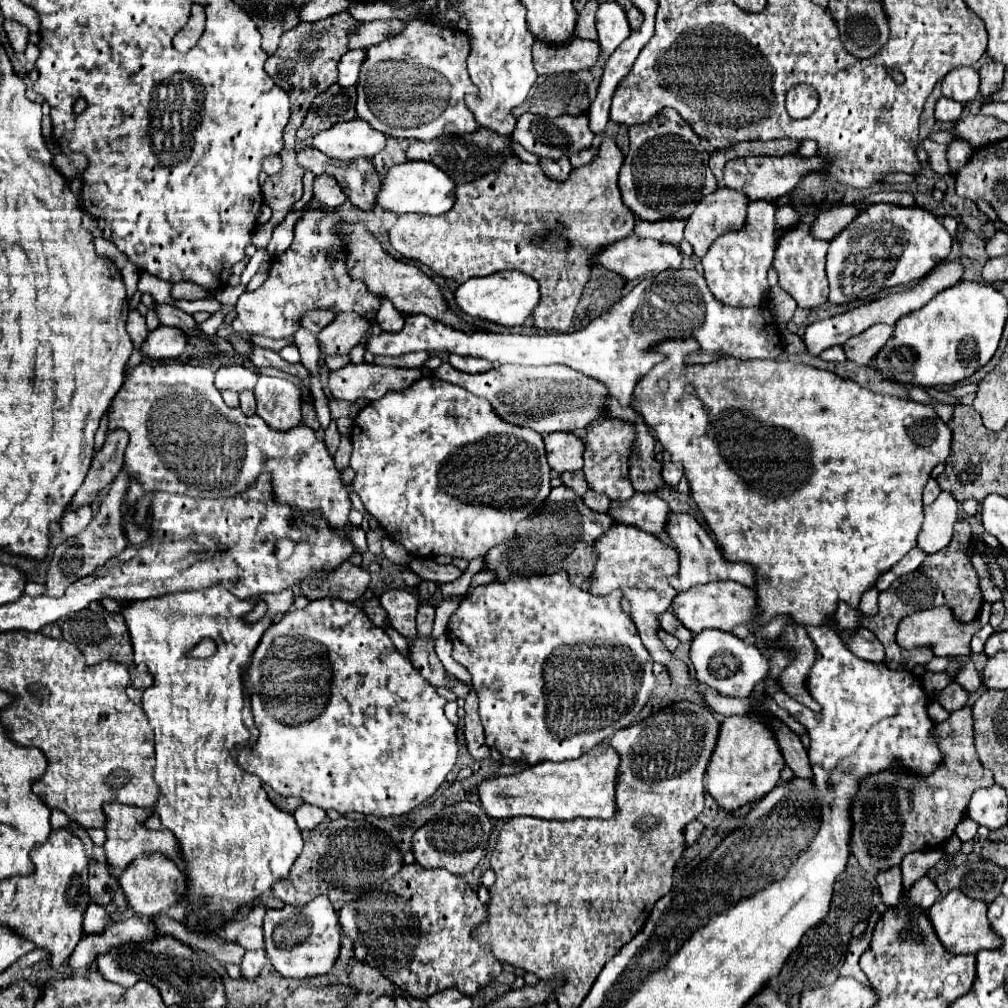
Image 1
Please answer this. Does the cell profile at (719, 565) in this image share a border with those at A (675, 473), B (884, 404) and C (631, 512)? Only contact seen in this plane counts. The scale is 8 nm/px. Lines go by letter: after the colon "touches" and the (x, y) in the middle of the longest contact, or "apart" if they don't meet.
A: apart
B: touches (737, 562)
C: touches (666, 525)

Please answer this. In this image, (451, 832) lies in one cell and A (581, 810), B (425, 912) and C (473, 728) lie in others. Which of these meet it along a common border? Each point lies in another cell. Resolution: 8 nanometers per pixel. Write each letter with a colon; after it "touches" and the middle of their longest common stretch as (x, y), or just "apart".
A: touches (486, 813)
B: touches (437, 868)
C: apart

